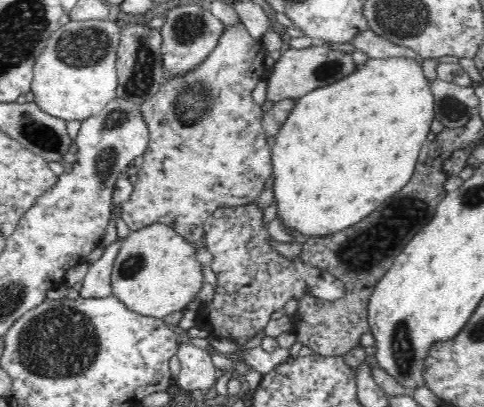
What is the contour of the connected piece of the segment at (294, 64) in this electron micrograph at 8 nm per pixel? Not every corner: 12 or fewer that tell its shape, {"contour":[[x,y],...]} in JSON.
{"contour":[[287,48],[268,100],[297,100],[355,72],[351,53]]}

